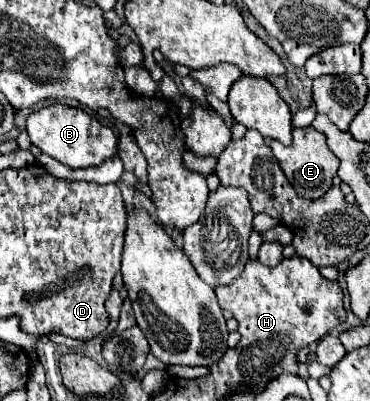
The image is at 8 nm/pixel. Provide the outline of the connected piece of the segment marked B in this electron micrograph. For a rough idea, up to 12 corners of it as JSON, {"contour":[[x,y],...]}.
{"contour":[[82,109],[32,113],[32,143],[86,169],[118,155],[118,137]]}

